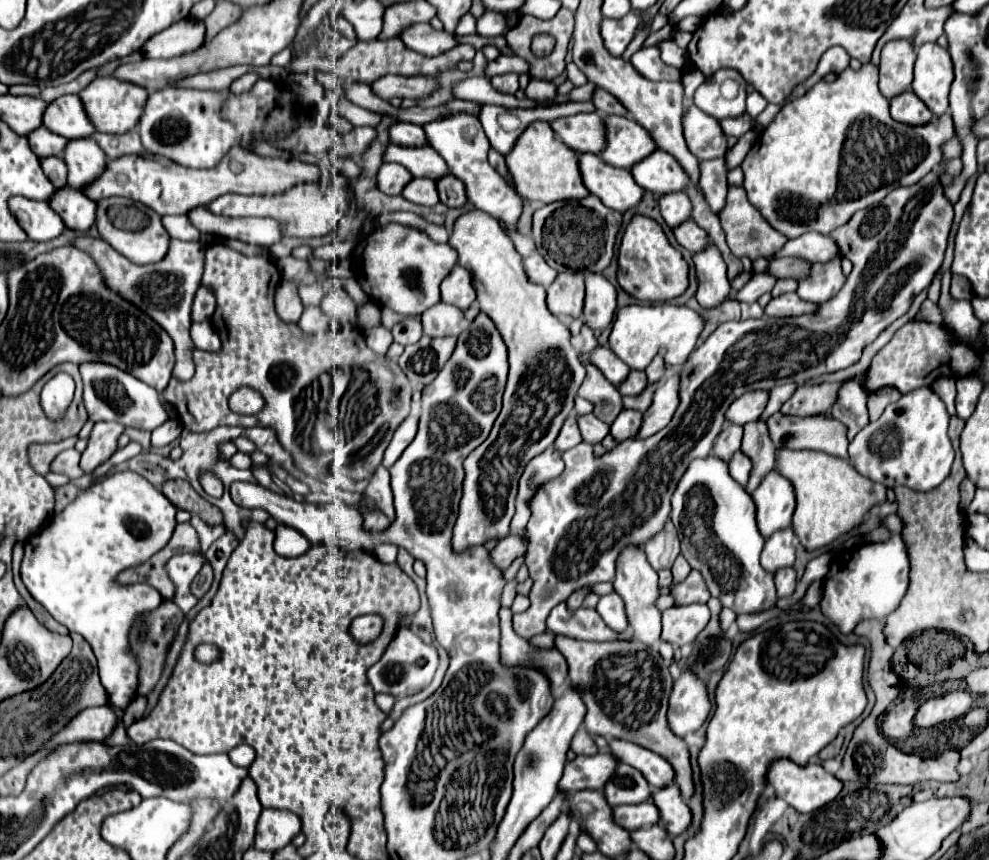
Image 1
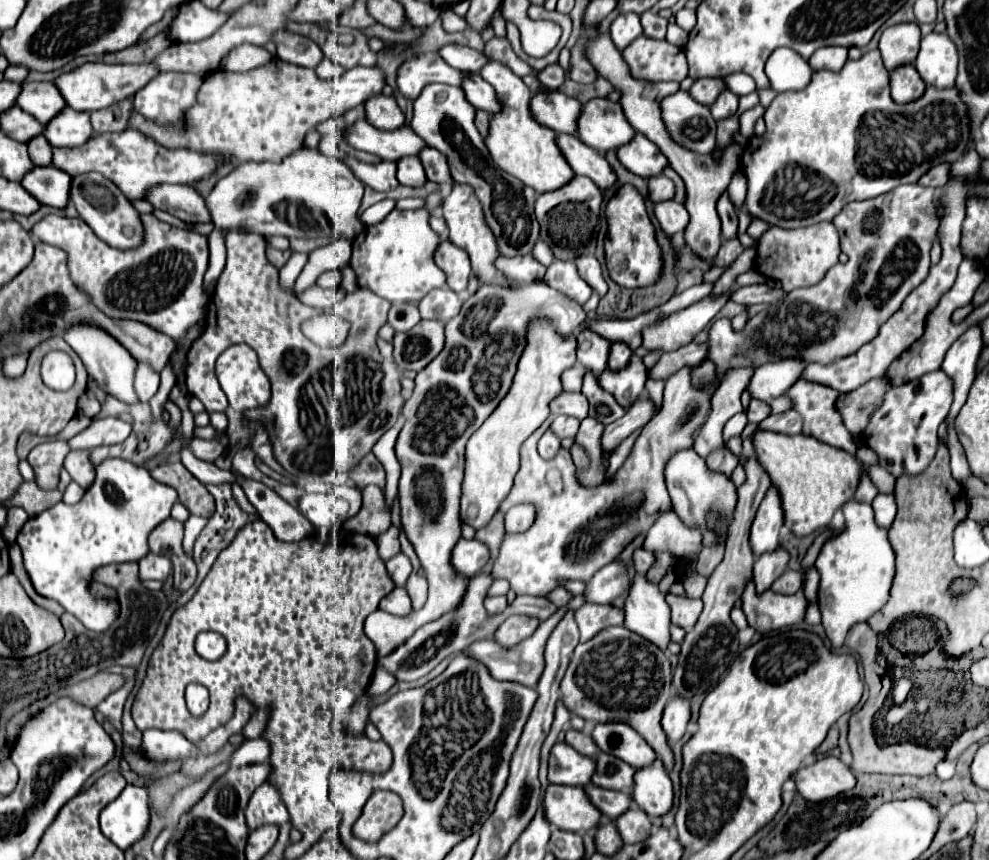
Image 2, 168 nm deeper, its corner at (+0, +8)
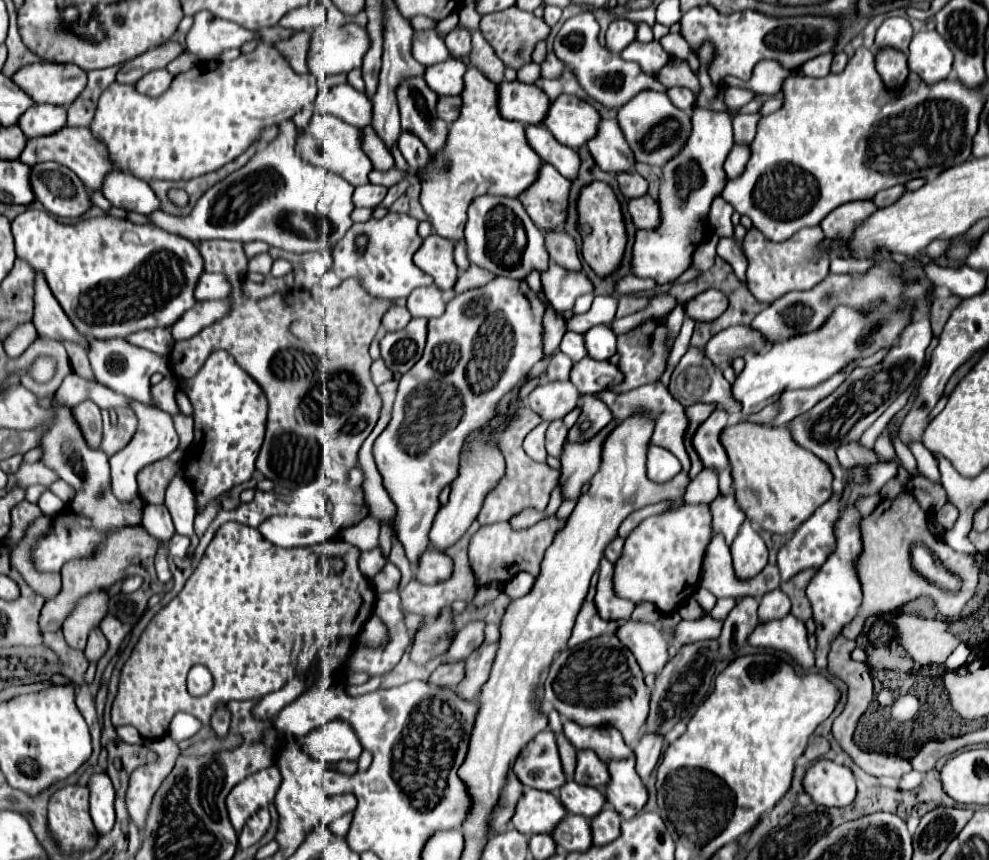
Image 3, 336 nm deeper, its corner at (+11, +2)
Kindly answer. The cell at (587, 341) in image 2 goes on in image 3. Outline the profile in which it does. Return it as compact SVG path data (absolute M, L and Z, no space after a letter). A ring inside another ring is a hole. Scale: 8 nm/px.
M566 331L566 333L564 333L564 339L562 339L562 343L560 343L560 351L562 351L564 355L568 355L574 363L582 361L582 359L588 355L586 345L584 345L584 337L578 335L578 333L572 333L572 331Z

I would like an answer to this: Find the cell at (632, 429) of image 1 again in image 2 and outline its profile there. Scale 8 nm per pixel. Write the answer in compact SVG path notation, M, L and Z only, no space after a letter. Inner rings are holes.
M633 355L631 365L627 365L627 369L621 369L619 373L611 373L611 369L605 369L597 375L597 381L601 389L611 393L617 403L627 409L645 389L647 367L643 365L643 359Z

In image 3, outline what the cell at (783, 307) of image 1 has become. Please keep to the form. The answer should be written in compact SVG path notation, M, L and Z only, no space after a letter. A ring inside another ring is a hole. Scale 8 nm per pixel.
M708 289L696 295L686 305L686 315L694 317L696 321L714 321L720 317L728 307L728 297L718 289Z

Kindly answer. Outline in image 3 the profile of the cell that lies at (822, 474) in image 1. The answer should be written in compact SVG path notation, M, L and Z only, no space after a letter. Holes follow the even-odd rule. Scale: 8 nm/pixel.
M736 423L724 429L722 445L728 453L734 477L734 495L746 517L756 527L788 535L794 533L812 513L832 497L832 471L830 467L800 447L788 427Z

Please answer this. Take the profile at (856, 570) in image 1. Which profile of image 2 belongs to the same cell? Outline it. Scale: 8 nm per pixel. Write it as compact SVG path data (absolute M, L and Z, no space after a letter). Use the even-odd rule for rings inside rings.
M853 499L849 505L843 505L843 515L843 533L831 537L815 561L815 569L821 575L819 611L823 615L825 633L835 649L843 645L843 639L853 625L867 621L887 603L895 577L895 553L889 545L887 529L879 527L873 519L873 507Z

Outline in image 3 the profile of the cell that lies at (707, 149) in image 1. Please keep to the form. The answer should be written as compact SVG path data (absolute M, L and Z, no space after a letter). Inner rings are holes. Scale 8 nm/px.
M640 91L636 97L632 97L618 111L618 123L620 123L620 129L624 131L624 137L630 149L636 155L636 161L650 163L654 167L664 167L664 163L676 157L686 147L692 133L690 115L674 107L668 95L658 91Z

